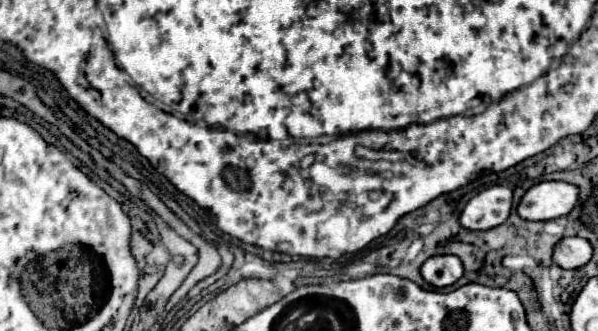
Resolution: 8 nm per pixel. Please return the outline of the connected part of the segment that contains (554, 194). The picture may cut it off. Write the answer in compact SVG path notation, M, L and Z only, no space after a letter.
M539 182L531 186L521 202L517 214L523 220L553 220L565 216L577 202L579 188L567 182Z

